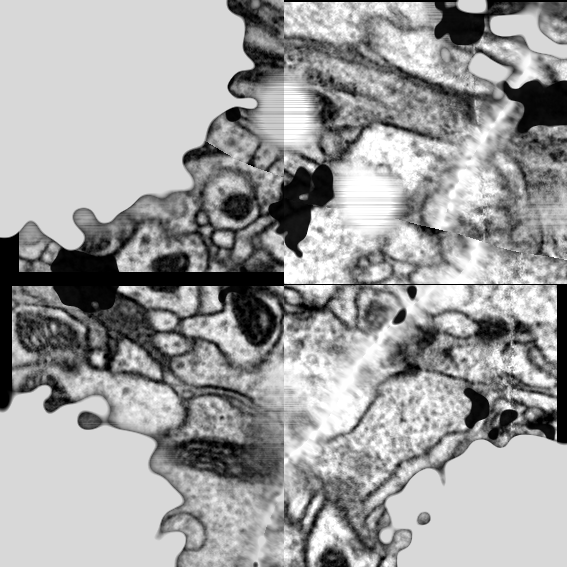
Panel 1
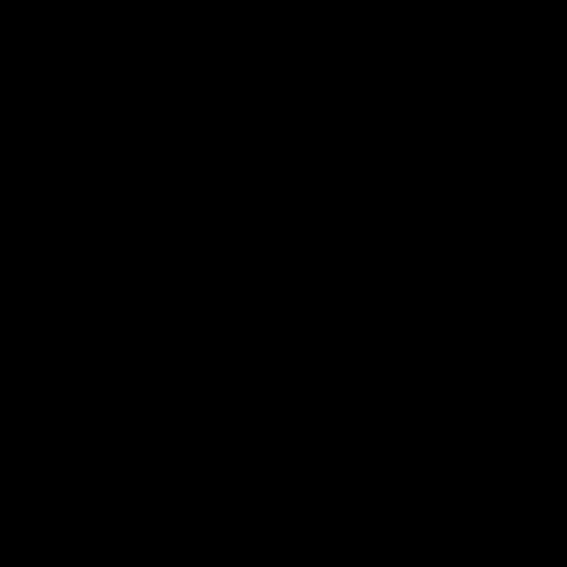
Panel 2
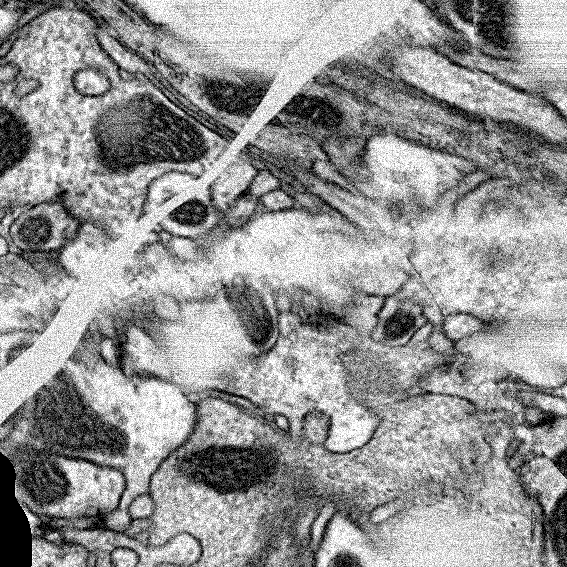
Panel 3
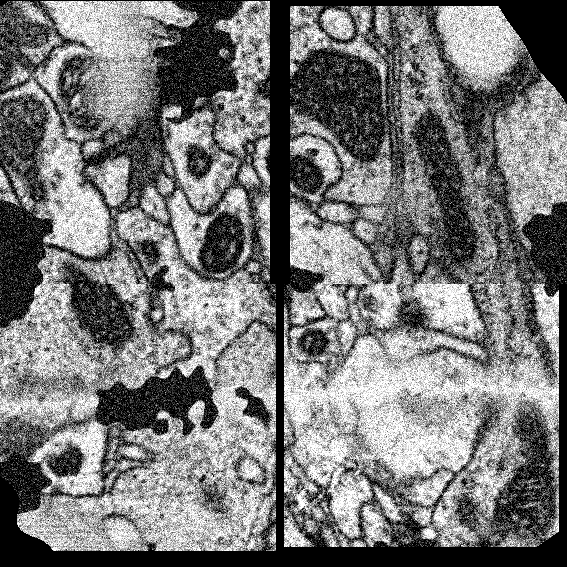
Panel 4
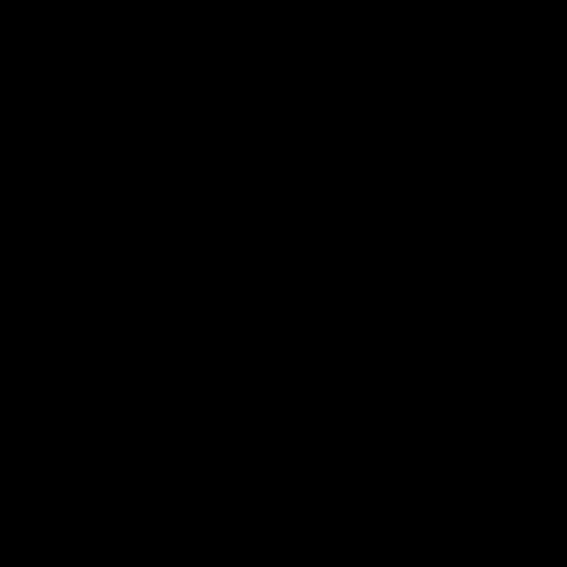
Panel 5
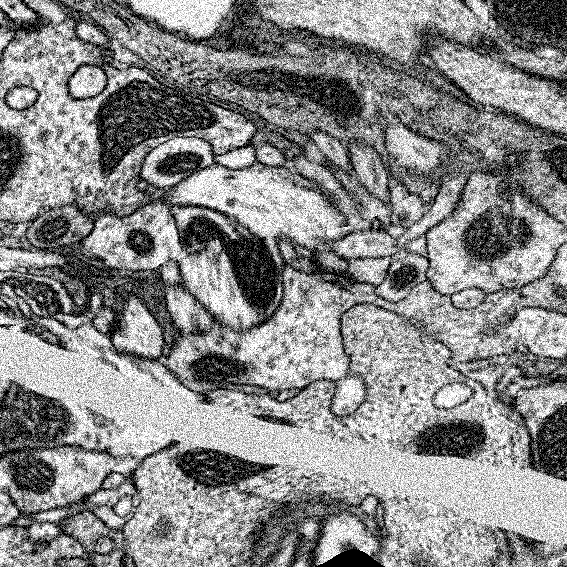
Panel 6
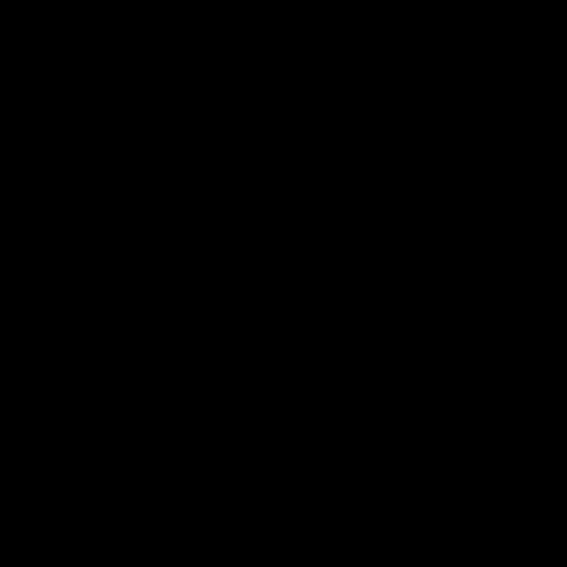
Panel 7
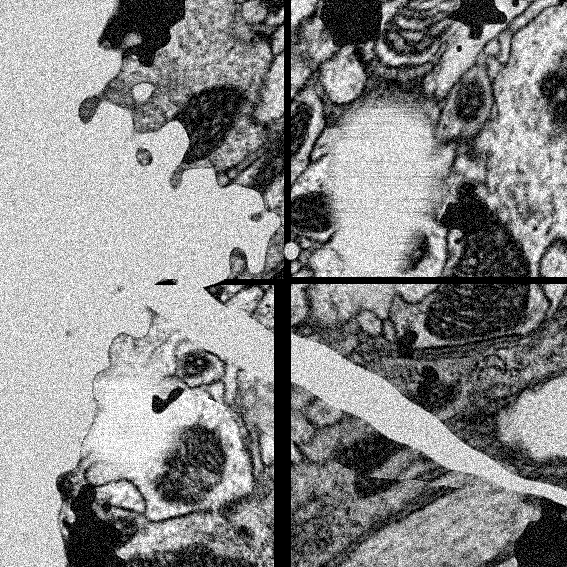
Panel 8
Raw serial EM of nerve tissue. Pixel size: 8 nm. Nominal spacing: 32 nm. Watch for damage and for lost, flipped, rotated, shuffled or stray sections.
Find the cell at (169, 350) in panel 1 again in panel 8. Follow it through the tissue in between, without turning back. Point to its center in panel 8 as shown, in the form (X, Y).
(330, 137)

